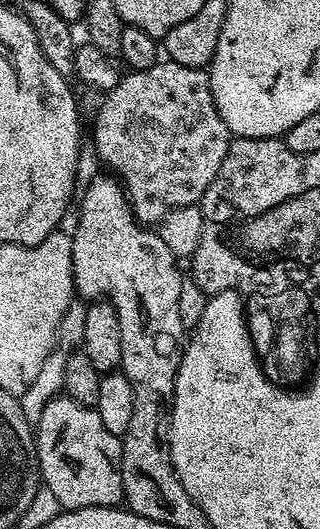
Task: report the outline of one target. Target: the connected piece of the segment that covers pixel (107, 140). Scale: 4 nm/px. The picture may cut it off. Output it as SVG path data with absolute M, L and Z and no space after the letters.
M160 60L152 68L142 70L142 82L138 82L138 86L142 86L142 118L95 117L92 122L94 125L94 142L92 142L92 149L97 152L99 159L101 159L105 165L107 162L107 164L111 166L109 169L120 179L125 189L126 196L130 200L130 205L134 208L135 219L143 224L157 224L161 222L165 214L172 212L177 206L192 206L201 203L208 184L212 184L212 180L216 178L216 172L220 172L220 164L224 164L224 156L230 147L232 135L230 129L224 124L220 112L216 108L214 97L210 91L210 75L205 69L184 68L184 64L176 64L169 60Z

